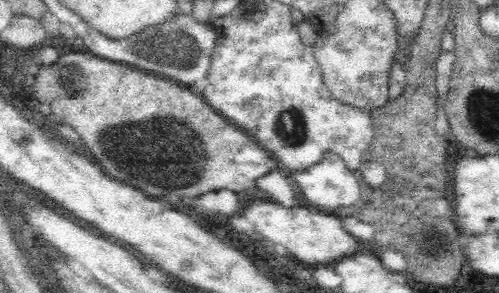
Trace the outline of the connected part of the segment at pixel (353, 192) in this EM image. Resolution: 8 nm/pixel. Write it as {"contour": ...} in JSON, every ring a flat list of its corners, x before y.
{"contour":[[328,155,320,165,294,173,304,197,320,209,334,209,340,205,360,205,360,179,338,157]]}

